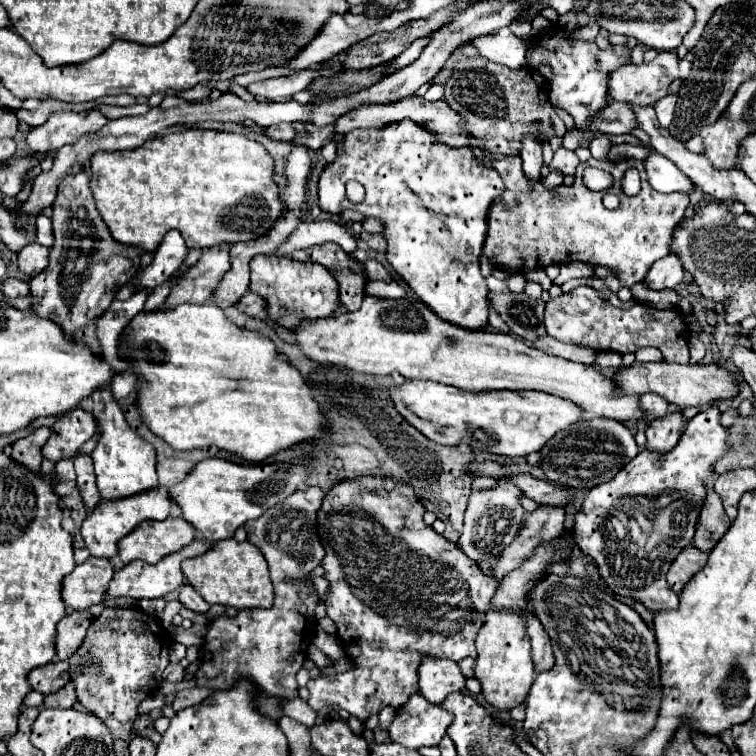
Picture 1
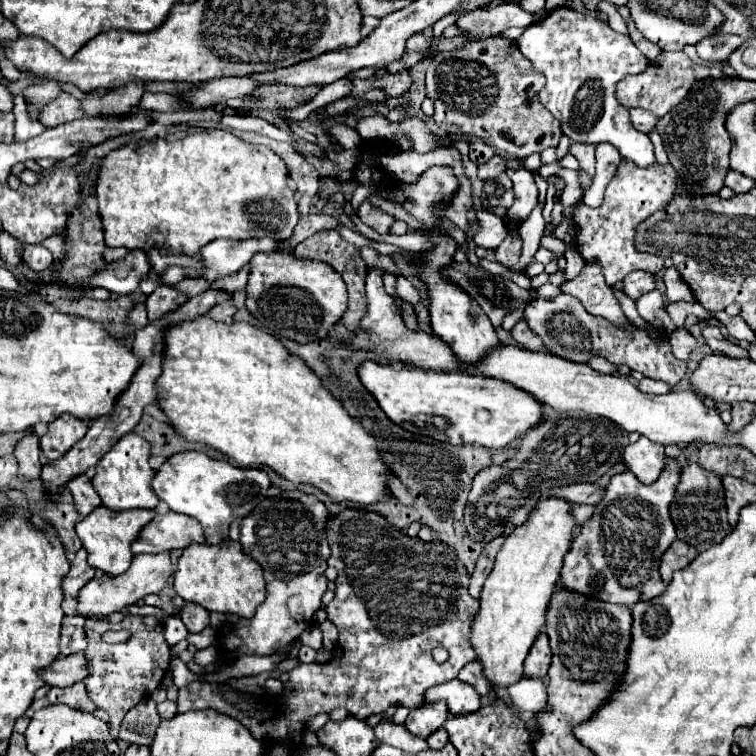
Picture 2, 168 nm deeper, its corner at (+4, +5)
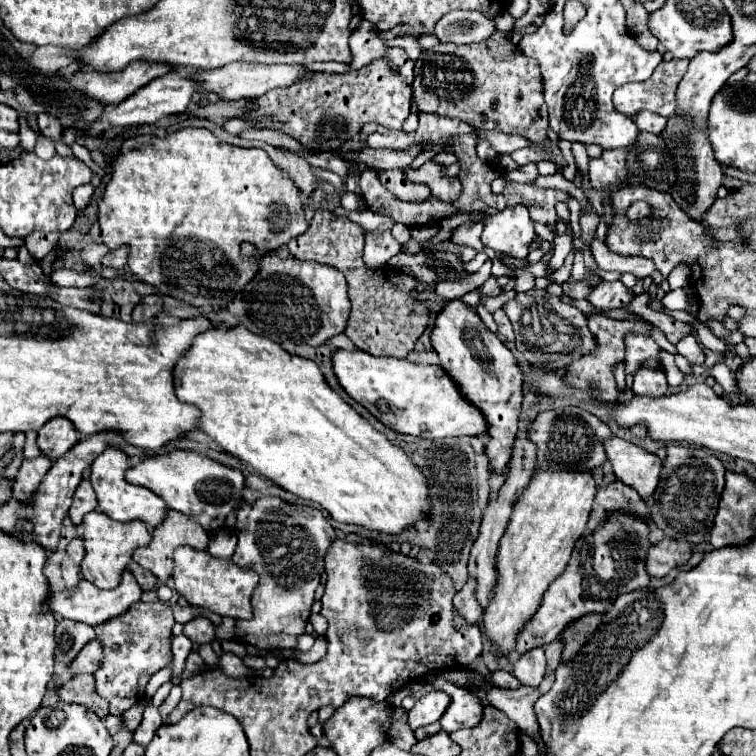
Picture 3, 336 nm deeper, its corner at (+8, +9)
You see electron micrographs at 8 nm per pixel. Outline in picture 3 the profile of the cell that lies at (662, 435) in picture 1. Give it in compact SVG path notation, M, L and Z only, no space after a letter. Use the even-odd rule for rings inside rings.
M620 437L606 441L606 455L612 463L614 475L634 487L642 497L650 497L658 485L662 461L646 449L624 441Z

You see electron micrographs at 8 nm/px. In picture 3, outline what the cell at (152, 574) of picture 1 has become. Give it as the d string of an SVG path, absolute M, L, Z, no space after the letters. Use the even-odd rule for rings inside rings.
M124 571L120 585L110 589L110 591L102 591L94 583L88 583L86 579L80 579L74 593L72 593L72 589L52 593L50 603L46 605L46 609L52 611L52 613L60 613L64 619L72 619L72 621L88 623L88 625L98 625L98 623L104 623L104 621L110 621L110 619L122 615L132 603L138 603L140 597L142 597L142 587L138 585L138 581L134 579L134 575L130 571Z

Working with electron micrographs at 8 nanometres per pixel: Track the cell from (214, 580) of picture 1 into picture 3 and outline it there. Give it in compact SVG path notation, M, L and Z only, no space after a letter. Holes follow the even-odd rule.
M178 547L174 551L174 587L176 591L190 603L204 609L210 609L212 613L220 617L234 617L234 619L250 619L252 607L250 597L254 593L254 587L258 585L258 573L248 567L236 565L232 559L220 559L212 557L208 551L198 551L194 547Z

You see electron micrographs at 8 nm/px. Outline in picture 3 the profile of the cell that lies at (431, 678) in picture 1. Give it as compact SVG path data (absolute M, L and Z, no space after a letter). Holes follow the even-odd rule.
M434 679L432 687L450 695L450 707L440 719L440 725L446 733L458 731L462 727L474 727L482 719L482 703L476 693L468 687L458 687L454 683L446 683L446 679Z

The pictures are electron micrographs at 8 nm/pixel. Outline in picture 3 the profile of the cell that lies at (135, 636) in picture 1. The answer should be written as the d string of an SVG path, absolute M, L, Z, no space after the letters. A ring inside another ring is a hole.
M156 601L152 611L146 613L132 613L126 611L124 615L100 623L94 627L96 639L102 643L104 659L100 669L94 673L96 691L110 703L110 715L122 715L134 703L144 699L148 679L168 665L172 659L170 653L170 635L172 635L172 609L168 603Z

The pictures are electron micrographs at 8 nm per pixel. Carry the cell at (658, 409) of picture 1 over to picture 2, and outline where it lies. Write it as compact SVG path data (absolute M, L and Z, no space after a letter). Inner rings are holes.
M642 379L640 385L638 385L638 389L642 393L654 393L654 395L658 395L658 393L668 393L670 385L662 383L662 381L656 381L656 379Z

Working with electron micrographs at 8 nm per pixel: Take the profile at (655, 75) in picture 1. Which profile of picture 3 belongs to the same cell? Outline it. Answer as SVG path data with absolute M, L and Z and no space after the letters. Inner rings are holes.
M670 59L662 61L652 77L642 83L628 83L614 91L614 107L632 117L640 109L654 111L664 117L672 117L676 111L676 89L686 73L690 61Z

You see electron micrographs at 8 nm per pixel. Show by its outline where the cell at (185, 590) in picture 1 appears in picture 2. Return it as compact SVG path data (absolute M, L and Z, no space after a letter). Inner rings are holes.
M184 603L184 611L182 611L180 619L186 625L188 633L200 633L200 631L204 631L210 625L208 615L210 613L204 607L198 607L194 603Z

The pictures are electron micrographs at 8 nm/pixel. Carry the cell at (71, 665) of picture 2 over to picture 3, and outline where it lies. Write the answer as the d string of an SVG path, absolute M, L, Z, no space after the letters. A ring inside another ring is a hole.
M92 639L90 643L86 643L86 647L82 647L78 659L74 659L74 663L70 663L68 669L72 673L94 673L98 669L100 661L102 661L100 641Z

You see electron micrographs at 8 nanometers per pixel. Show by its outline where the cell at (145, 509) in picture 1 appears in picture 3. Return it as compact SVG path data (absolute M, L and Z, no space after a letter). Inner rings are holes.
M90 511L90 515L86 515L86 519L82 519L82 531L84 531L82 539L84 539L84 547L86 547L86 557L82 561L84 579L88 579L90 583L94 583L100 589L112 589L120 583L120 573L124 569L130 569L142 589L154 589L156 577L132 561L132 551L136 547L144 547L150 543L150 531L144 523L138 523L138 521L118 523L118 521L110 519L108 515L102 515L100 511Z

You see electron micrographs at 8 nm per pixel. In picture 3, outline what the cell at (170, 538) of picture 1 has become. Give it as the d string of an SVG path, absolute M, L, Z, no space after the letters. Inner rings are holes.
M168 509L162 527L152 531L150 545L134 551L134 561L164 583L172 575L172 553L180 545L208 549L208 535L200 523L194 523L188 515Z

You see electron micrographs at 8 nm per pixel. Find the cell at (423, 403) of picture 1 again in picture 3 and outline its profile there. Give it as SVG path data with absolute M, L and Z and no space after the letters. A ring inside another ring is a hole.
M336 351L334 373L346 393L364 405L386 427L418 437L476 437L488 431L486 417L470 405L460 387L440 365L420 365L408 359L374 357L364 351Z

